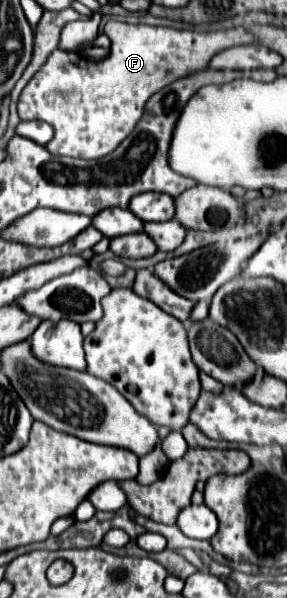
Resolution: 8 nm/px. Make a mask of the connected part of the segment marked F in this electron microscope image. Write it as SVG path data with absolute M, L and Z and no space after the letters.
M108 21L104 33L110 35L112 41L106 59L92 61L78 51L58 49L20 95L20 119L38 119L54 127L54 139L46 145L50 153L80 159L100 159L112 153L120 141L134 131L152 93L158 93L176 79L202 71L208 61L226 47L260 43L258 37L244 27L200 33Z

